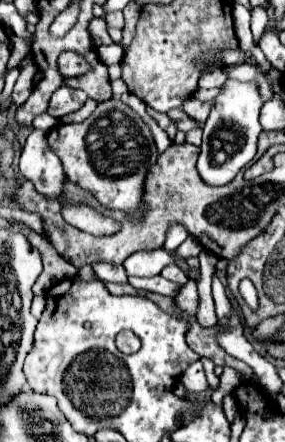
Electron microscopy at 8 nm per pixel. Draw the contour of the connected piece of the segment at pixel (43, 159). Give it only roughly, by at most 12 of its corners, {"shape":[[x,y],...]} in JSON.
{"shape":[[33,129],[19,171],[47,197],[63,193],[63,165]]}

